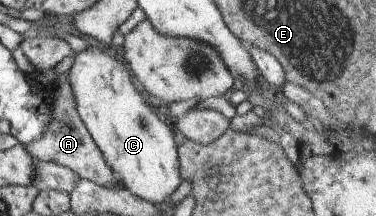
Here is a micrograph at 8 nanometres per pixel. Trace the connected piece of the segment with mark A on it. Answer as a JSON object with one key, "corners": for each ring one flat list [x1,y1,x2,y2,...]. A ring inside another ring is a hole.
{"corners":[[66,72,61,73,52,83,49,114,45,132,38,139,27,143,24,151,33,160,52,162,65,167,80,179,105,188,116,187,116,177,104,163,101,153,76,113,72,92,66,81]]}

